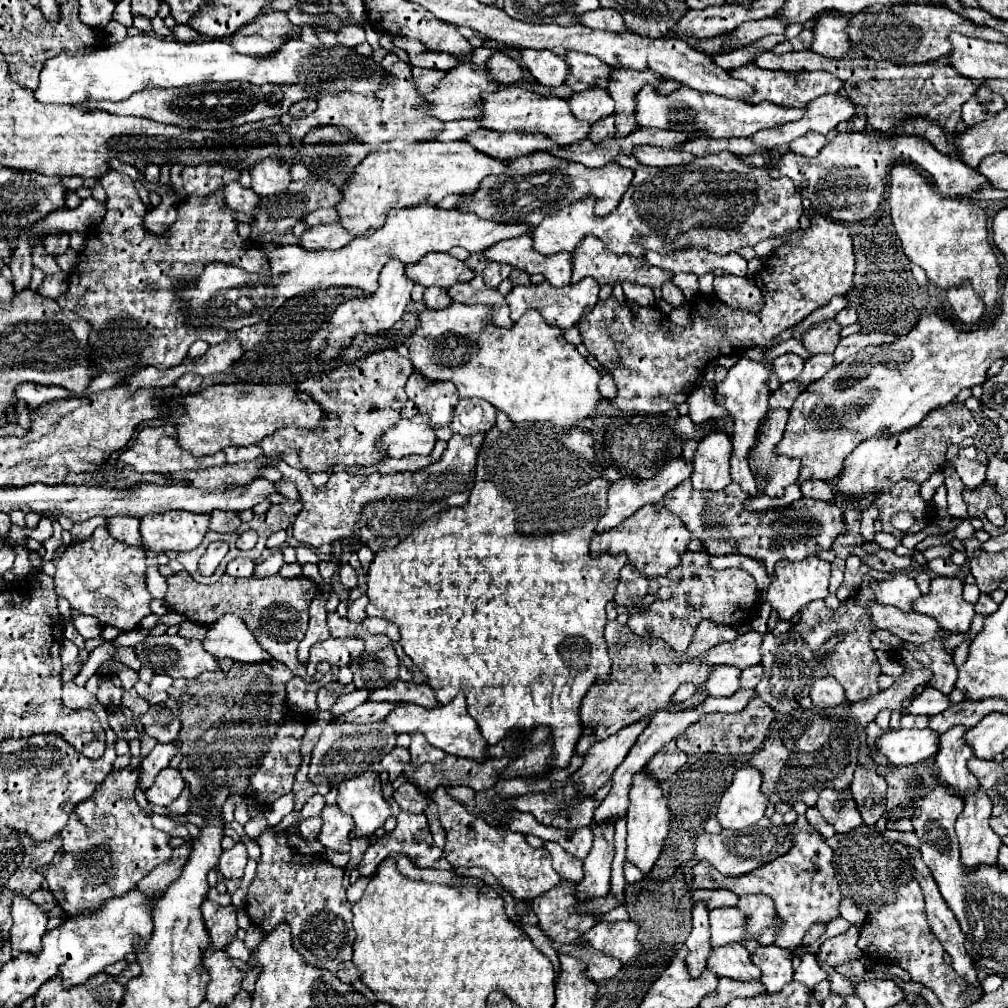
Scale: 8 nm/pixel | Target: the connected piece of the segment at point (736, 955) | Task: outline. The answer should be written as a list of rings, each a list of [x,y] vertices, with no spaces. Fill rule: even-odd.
[[[730,943],[712,949],[712,955],[708,959],[708,969],[714,971],[718,977],[728,977],[742,983],[760,979],[760,971],[758,967],[752,965],[750,953],[742,943]]]

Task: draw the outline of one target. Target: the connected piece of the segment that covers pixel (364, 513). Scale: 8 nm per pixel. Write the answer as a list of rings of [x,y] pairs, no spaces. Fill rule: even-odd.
[[[480,433],[478,437],[464,437],[464,435],[454,435],[448,441],[448,447],[444,451],[444,455],[440,457],[440,461],[420,469],[420,471],[404,471],[404,473],[396,473],[396,475],[378,475],[372,473],[368,477],[364,475],[348,475],[346,471],[342,473],[334,473],[330,475],[328,483],[322,487],[314,487],[308,479],[308,475],[304,471],[292,469],[288,463],[278,461],[274,463],[272,457],[266,457],[266,465],[272,463],[274,469],[278,469],[282,473],[282,479],[294,481],[302,499],[302,511],[298,513],[296,521],[294,521],[294,537],[300,543],[312,545],[316,547],[316,551],[330,555],[332,553],[332,541],[336,539],[344,539],[344,537],[358,537],[360,543],[366,543],[372,551],[380,551],[386,547],[396,547],[402,539],[406,539],[406,535],[410,535],[412,531],[416,531],[430,515],[438,513],[438,511],[446,511],[450,507],[456,505],[466,505],[466,493],[472,489],[474,485],[474,473],[476,473],[476,457],[482,445],[486,433]]]

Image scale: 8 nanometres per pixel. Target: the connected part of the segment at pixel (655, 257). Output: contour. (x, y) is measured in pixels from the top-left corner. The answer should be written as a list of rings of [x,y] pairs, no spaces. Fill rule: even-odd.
[[[690,249],[676,251],[672,255],[660,255],[656,251],[648,251],[646,261],[654,267],[668,269],[672,273],[694,273],[702,277],[706,273],[730,273],[730,275],[746,275],[746,261],[738,253],[730,255],[714,255],[706,249]]]

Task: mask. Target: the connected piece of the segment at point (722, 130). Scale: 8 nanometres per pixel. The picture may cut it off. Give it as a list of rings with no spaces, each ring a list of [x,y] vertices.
[[[646,85],[636,95],[636,121],[642,127],[658,127],[658,129],[678,129],[678,131],[704,131],[706,137],[750,137],[762,129],[780,127],[788,121],[798,121],[806,113],[806,109],[796,107],[778,107],[774,103],[758,103],[748,105],[746,101],[726,99],[710,93],[700,93],[690,87],[682,87],[668,97],[662,97],[654,91],[654,87]]]

